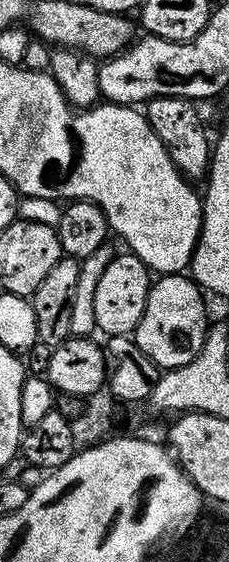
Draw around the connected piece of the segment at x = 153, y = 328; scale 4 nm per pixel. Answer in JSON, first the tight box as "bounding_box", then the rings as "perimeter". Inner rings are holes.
{"bounding_box":[133,273,209,371],"perimeter":[[[186,273],[165,274],[152,281],[149,296],[145,300],[145,312],[141,312],[133,339],[137,348],[160,371],[181,368],[192,362],[197,352],[201,352],[209,325],[207,302],[203,297],[205,294],[199,283]]]}

